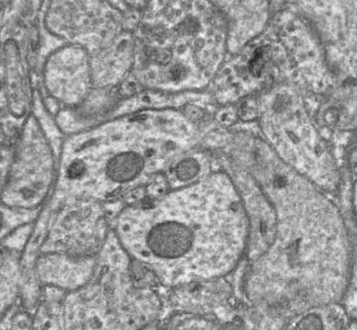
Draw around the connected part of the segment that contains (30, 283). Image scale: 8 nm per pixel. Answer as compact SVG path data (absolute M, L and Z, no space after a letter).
M175 108L142 109L65 136L53 194L44 202L25 248L19 254L22 278L18 302L21 310L33 314L41 301L43 284L36 274L40 246L54 216L69 200L87 198L106 202L121 199L129 189L147 185L155 174L167 168L174 156L197 148L201 148L197 122Z

